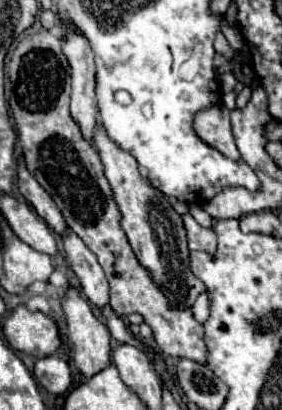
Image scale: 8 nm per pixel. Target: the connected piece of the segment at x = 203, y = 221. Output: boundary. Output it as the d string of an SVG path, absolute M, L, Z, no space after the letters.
M192 203L189 208L191 215L193 215L194 219L196 219L201 225L208 228L213 227L214 218L212 218L211 216L209 218L209 214L202 209L201 205Z

